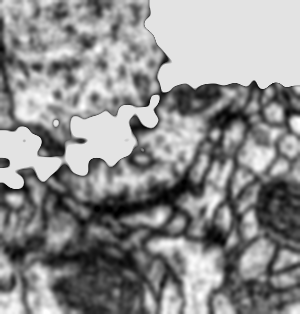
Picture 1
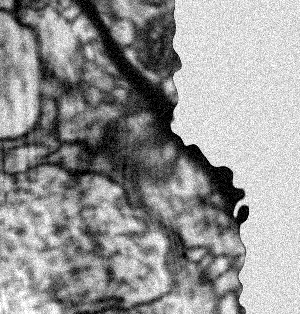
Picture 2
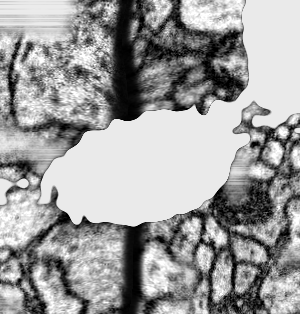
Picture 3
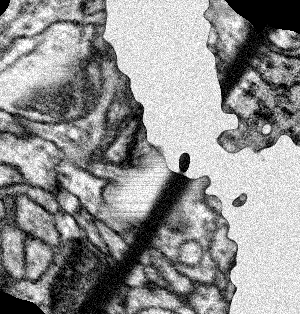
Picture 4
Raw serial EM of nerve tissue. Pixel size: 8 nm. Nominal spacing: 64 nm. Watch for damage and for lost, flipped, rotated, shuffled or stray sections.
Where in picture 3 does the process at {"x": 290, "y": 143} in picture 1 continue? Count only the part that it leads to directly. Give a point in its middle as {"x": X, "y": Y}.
{"x": 274, "y": 152}

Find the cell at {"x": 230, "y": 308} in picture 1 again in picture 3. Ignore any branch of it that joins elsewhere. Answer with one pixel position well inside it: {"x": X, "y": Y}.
{"x": 201, "y": 299}

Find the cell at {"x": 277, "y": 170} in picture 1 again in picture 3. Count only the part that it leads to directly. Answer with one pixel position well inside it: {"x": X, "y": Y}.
{"x": 258, "y": 172}

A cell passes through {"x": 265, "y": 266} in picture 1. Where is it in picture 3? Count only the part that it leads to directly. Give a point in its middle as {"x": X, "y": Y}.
{"x": 222, "y": 278}

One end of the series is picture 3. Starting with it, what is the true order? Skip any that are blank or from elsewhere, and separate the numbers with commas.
3, 2, 4, 1

